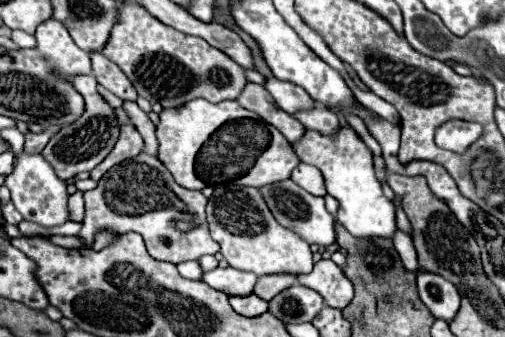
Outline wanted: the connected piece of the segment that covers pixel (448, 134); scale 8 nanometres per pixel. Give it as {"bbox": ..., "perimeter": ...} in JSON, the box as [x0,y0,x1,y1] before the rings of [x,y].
{"bbox":[436,119,482,153],"perimeter":[[[452,119],[436,129],[436,145],[454,153],[464,153],[464,149],[476,143],[480,135],[482,135],[482,125]]]}

